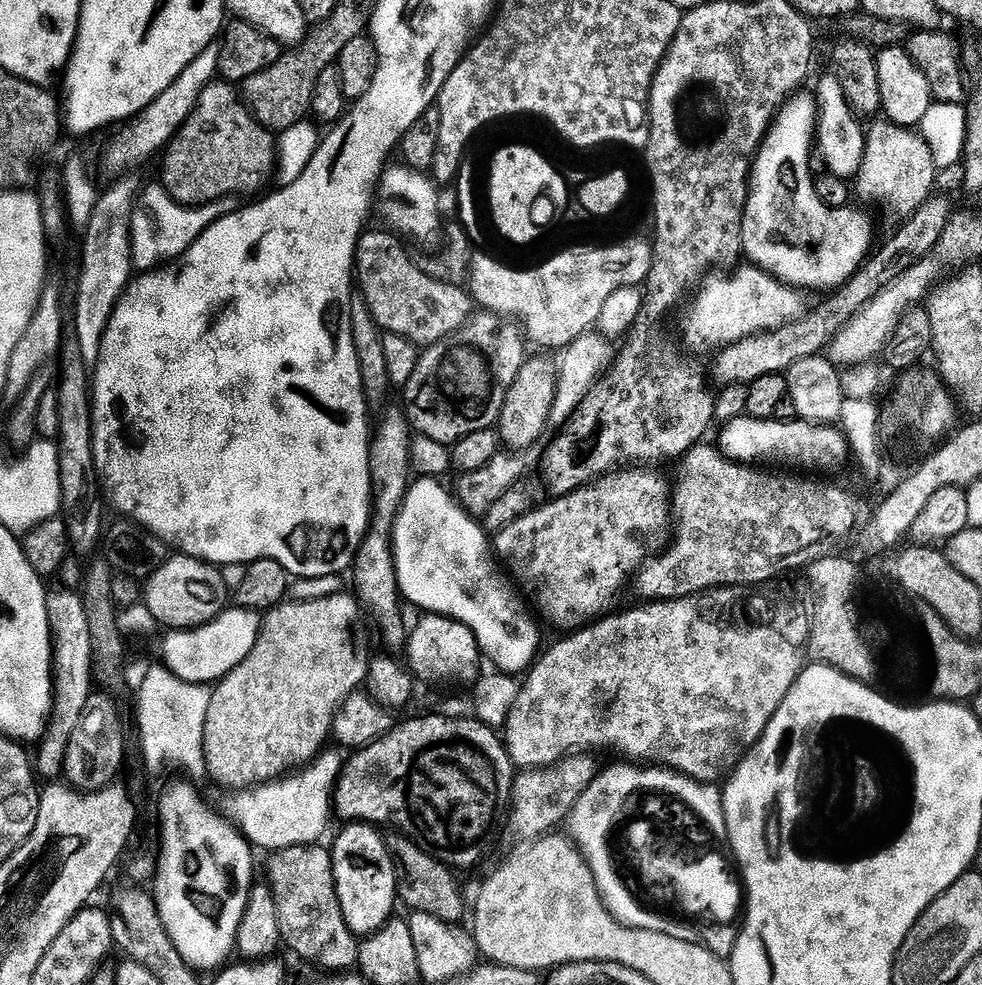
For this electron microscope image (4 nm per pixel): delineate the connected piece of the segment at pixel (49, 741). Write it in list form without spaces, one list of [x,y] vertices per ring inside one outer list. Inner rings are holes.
[[[51,589],[47,600],[47,617],[50,618],[53,641],[53,714],[36,756],[54,756],[54,764],[46,764],[46,772],[42,776],[43,779],[54,780],[59,777],[58,774],[63,773],[67,761],[66,746],[69,745],[74,729],[81,721],[86,702],[92,695],[94,654],[85,604],[76,590]]]

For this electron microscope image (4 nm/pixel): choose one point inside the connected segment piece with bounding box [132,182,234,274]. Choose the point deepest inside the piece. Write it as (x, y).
(162, 229)

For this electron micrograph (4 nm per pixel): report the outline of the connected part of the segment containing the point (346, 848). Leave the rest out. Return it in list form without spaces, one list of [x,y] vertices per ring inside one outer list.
[[[348,822],[343,825],[340,837],[330,844],[332,865],[334,866],[334,882],[338,890],[338,902],[342,906],[342,914],[346,918],[346,926],[358,938],[365,938],[376,933],[389,920],[393,919],[395,908],[398,908],[396,894],[396,871],[392,865],[392,856],[388,853],[385,837],[373,825],[367,822]]]

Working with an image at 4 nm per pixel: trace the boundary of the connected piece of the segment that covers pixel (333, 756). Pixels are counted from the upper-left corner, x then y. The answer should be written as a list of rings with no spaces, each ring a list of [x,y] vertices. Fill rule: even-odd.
[[[321,751],[320,755],[311,764],[305,764],[299,770],[291,774],[285,774],[279,780],[267,780],[265,784],[253,784],[250,788],[241,788],[227,793],[224,800],[222,815],[225,820],[240,830],[243,839],[253,849],[265,848],[265,853],[280,852],[283,848],[290,846],[302,846],[303,844],[314,844],[323,841],[324,831],[328,828],[328,819],[334,816],[334,789],[340,778],[340,771],[346,763],[343,751],[336,752]]]

